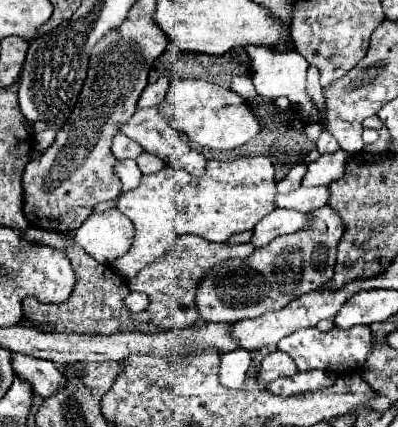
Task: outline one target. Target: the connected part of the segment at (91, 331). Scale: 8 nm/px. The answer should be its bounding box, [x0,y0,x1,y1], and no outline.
[22,227,164,335]

